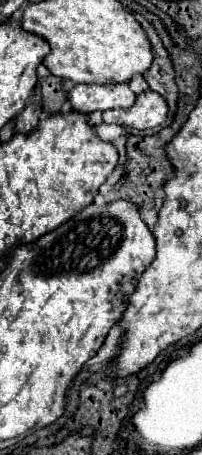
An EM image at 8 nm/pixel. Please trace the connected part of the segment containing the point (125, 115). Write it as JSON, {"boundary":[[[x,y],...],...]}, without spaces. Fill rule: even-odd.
{"boundary":[[[154,91],[140,93],[130,109],[110,109],[104,111],[104,123],[114,123],[134,129],[152,129],[166,119],[168,105],[162,95]]]}

